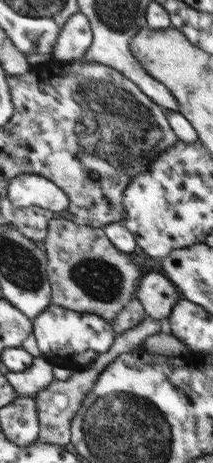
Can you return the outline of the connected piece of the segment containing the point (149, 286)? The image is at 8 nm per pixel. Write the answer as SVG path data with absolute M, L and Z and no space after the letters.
M149 273L141 279L141 287L137 291L138 301L145 306L145 312L147 312L148 317L153 319L165 319L172 312L173 305L175 301L179 299L177 291L175 291L175 285L169 282L167 277L159 275L159 273Z

